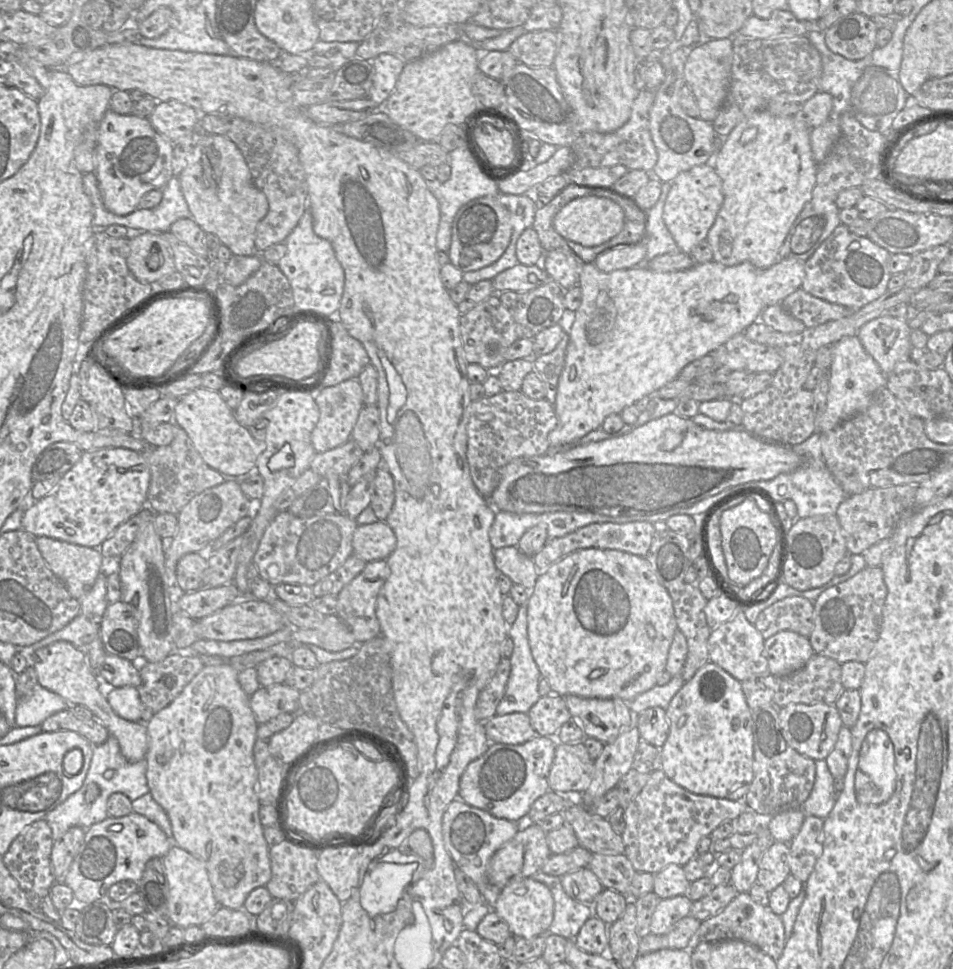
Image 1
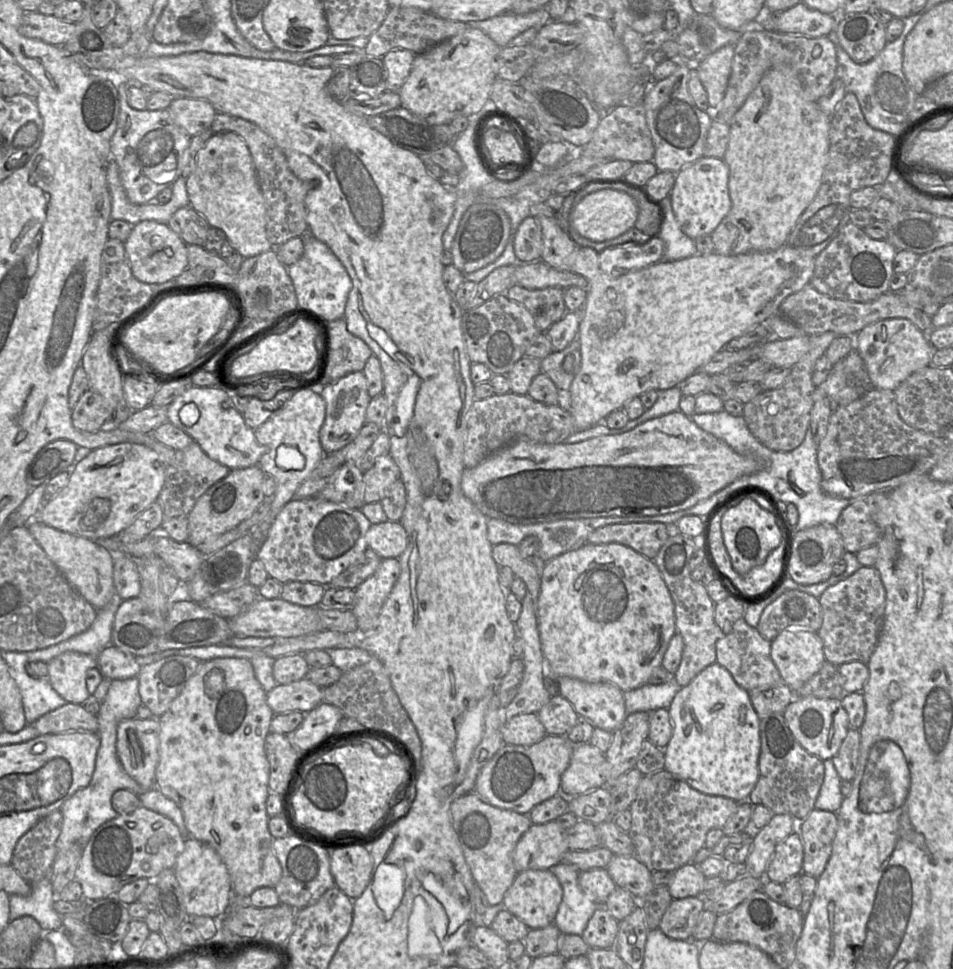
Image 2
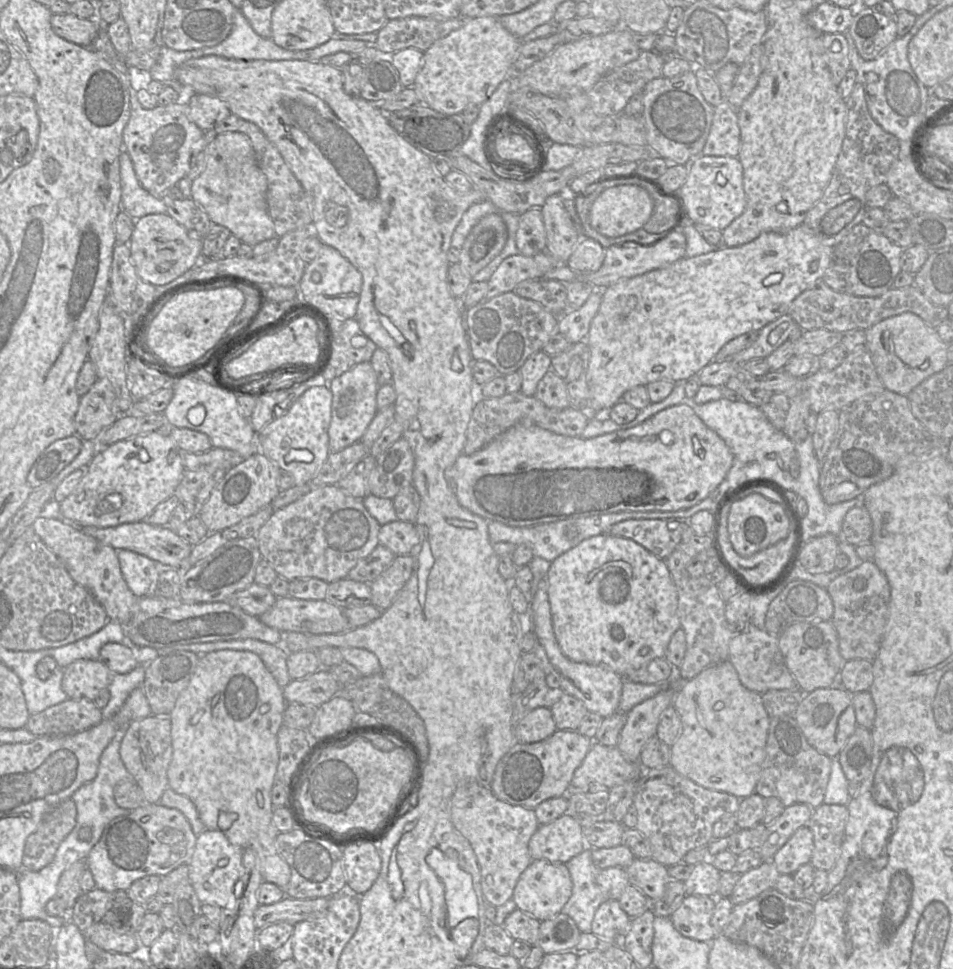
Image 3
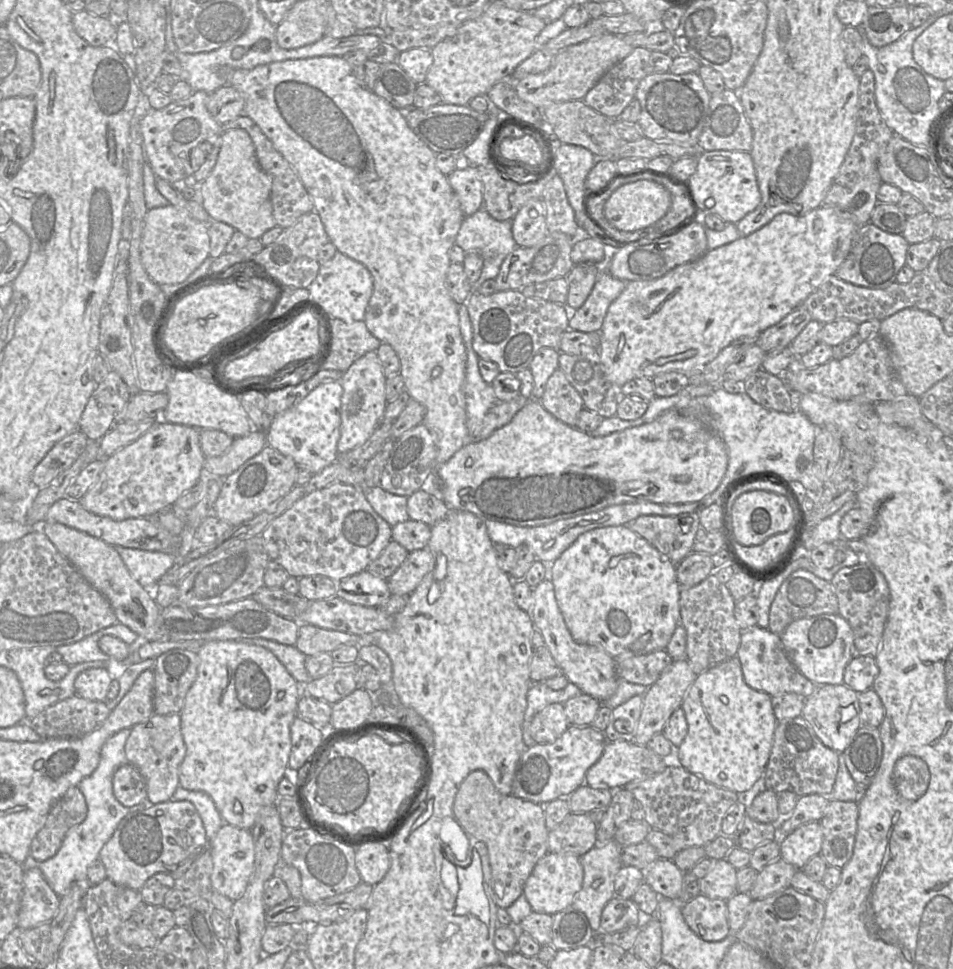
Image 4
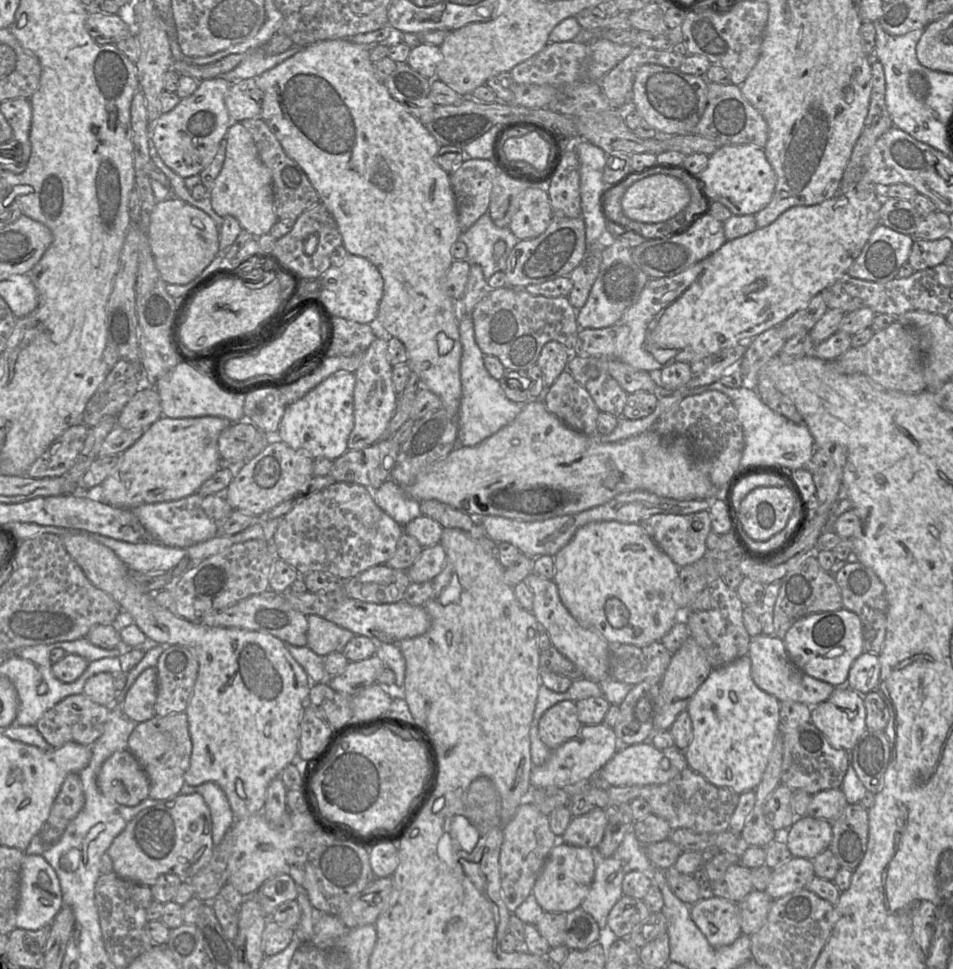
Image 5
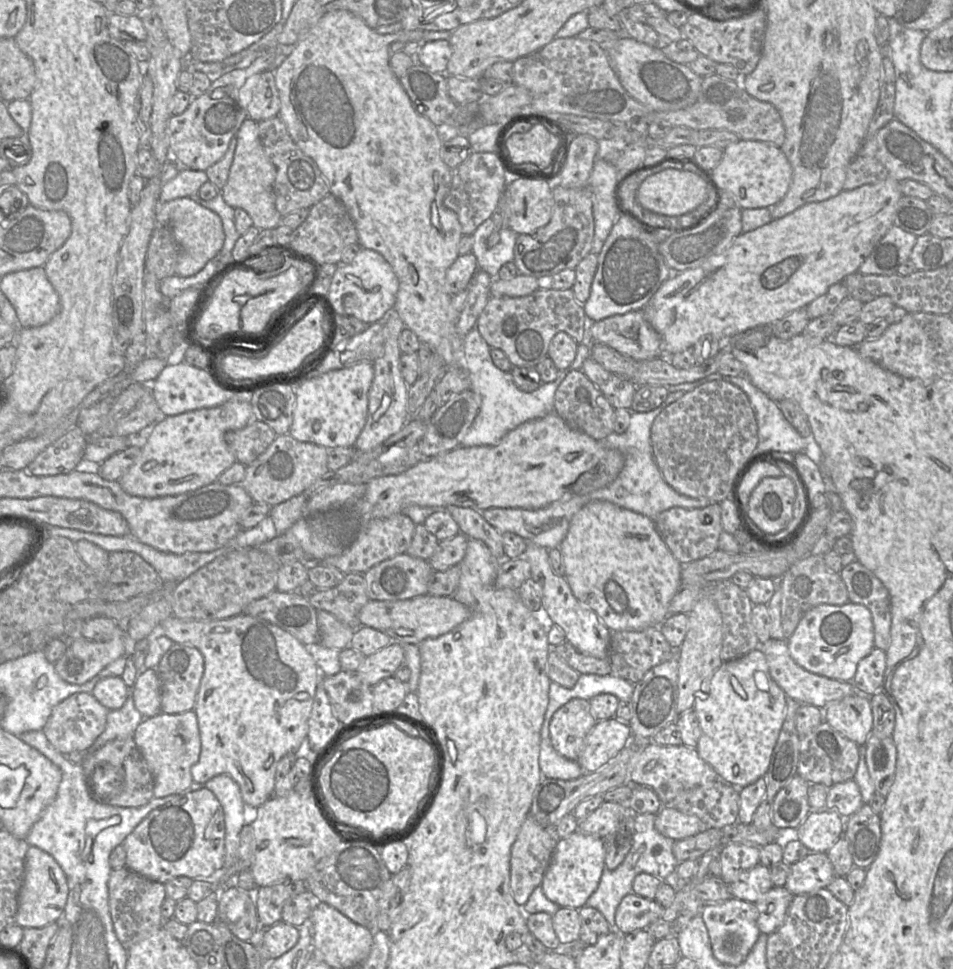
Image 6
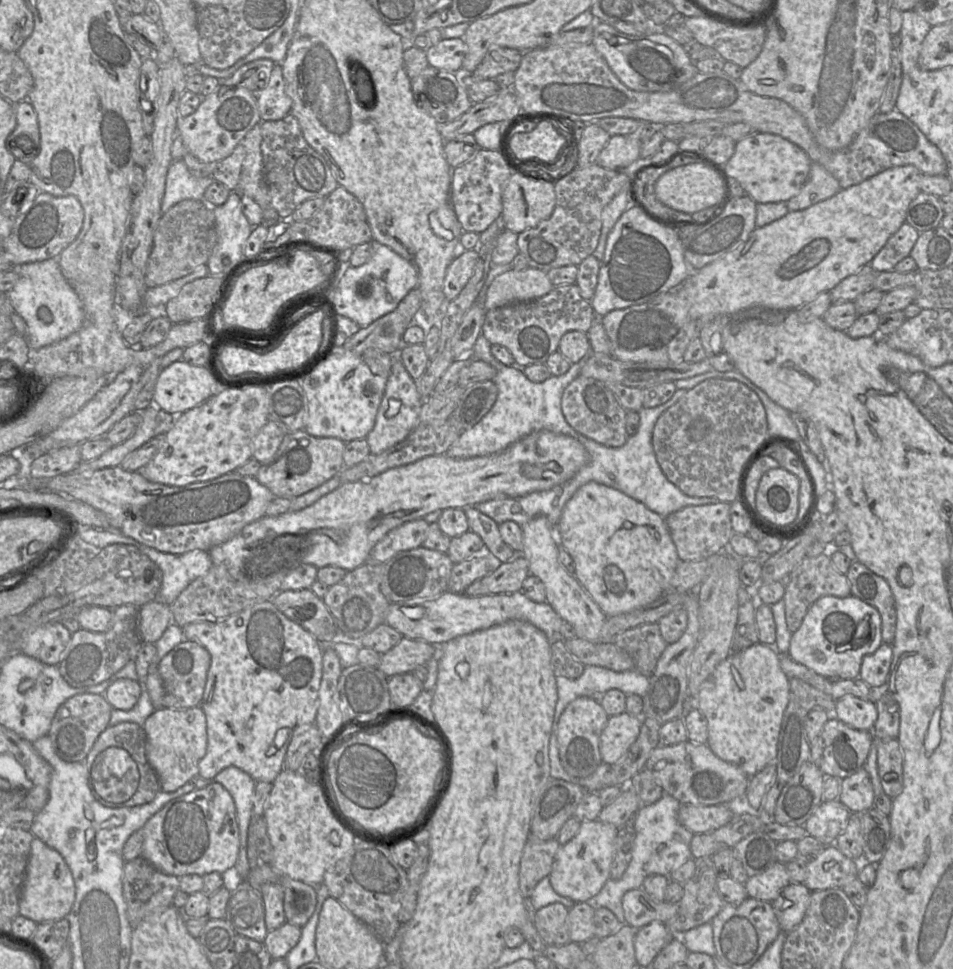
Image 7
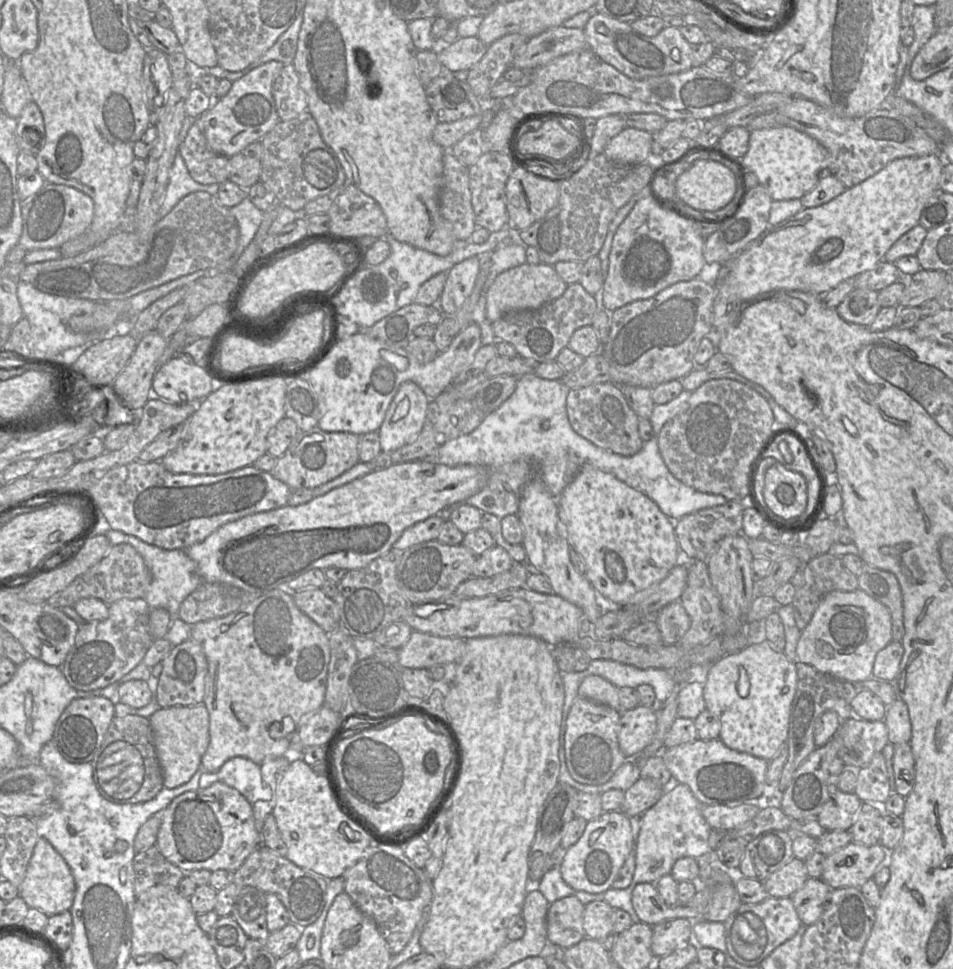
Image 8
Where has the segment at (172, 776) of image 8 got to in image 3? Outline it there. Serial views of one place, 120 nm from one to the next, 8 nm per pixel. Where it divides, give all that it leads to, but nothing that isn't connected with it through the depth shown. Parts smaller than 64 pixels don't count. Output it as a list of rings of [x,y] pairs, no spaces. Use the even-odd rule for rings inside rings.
[[[150,716],[135,720],[127,727],[120,745],[121,759],[141,788],[144,802],[158,803],[164,791],[169,788],[167,770],[172,759],[171,721],[168,716]]]

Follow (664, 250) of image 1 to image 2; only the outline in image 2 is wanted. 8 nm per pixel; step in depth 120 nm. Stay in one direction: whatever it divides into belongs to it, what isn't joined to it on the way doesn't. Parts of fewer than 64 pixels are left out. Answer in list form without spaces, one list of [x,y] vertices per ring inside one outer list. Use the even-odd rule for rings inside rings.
[[[667,196],[663,198],[660,202],[657,202],[655,205],[660,205],[661,210],[663,212],[663,219],[660,226],[660,230],[658,233],[658,237],[660,237],[665,243],[665,251],[664,251],[664,260],[680,260],[683,258],[691,257],[697,254],[697,248],[695,244],[695,240],[687,236],[683,233],[676,221],[675,215],[672,210],[670,197]]]

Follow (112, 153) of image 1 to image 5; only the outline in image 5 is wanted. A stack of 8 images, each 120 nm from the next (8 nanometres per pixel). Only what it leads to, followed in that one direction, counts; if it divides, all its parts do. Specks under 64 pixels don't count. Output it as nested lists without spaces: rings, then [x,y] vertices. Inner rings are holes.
[[[220,77],[201,81],[191,96],[181,99],[175,108],[168,113],[161,114],[155,121],[151,141],[163,162],[182,178],[199,175],[217,154],[219,144],[232,124],[232,119],[225,105],[225,95],[230,86],[231,83]]]

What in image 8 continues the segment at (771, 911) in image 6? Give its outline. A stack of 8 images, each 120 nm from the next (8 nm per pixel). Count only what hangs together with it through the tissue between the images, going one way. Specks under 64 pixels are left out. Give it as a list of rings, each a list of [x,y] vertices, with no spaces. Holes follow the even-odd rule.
[[[809,878],[790,898],[803,925],[814,924],[822,915],[831,888],[820,878]]]

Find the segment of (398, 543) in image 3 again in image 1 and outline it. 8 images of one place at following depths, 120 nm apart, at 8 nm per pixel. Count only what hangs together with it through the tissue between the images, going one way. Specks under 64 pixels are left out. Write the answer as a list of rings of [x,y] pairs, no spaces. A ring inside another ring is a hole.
[[[382,521],[358,525],[352,540],[353,555],[366,563],[386,560],[396,549],[397,538],[392,528]]]

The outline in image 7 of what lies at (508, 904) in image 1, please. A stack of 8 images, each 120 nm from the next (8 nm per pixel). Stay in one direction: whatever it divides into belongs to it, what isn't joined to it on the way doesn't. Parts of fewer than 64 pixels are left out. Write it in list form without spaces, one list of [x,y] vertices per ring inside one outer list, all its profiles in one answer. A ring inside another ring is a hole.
[[[600,820],[582,821],[575,837],[566,844],[560,845],[555,856],[549,874],[554,891],[575,903],[591,902],[610,878],[617,831],[618,828],[613,824]]]

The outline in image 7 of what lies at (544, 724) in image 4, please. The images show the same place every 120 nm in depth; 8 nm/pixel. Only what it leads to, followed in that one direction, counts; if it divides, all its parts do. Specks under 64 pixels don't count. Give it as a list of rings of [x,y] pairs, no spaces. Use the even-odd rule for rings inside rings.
[[[578,697],[562,712],[558,722],[557,742],[561,763],[571,776],[587,777],[603,763],[600,754],[600,736],[609,716],[599,701],[590,697]]]

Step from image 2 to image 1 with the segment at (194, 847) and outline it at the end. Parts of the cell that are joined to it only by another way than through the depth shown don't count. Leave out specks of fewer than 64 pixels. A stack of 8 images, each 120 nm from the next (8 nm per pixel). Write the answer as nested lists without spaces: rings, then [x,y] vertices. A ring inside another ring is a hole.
[[[173,844],[162,858],[169,886],[167,918],[172,925],[187,928],[201,926],[207,922],[220,907],[208,876],[205,863],[185,849]]]

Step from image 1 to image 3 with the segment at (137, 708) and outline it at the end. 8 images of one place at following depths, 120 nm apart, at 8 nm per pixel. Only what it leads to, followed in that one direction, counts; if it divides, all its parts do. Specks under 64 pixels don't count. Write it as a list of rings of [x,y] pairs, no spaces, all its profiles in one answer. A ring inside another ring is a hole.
[[[139,664],[132,671],[125,674],[112,674],[109,692],[110,699],[107,705],[101,709],[103,719],[115,715],[127,700],[130,693],[137,687],[142,686],[145,677],[145,665]]]

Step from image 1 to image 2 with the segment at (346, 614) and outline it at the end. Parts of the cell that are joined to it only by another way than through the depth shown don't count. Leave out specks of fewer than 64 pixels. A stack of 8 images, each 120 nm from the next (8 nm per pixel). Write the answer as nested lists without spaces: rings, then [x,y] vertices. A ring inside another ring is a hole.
[[[383,559],[375,573],[354,589],[356,598],[352,612],[357,619],[357,631],[377,628],[381,608],[400,574],[399,559]]]

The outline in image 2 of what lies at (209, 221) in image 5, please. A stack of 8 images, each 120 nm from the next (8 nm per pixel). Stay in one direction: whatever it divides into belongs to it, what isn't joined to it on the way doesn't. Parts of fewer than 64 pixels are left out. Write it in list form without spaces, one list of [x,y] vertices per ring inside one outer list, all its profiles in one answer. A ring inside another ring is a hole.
[[[152,220],[139,222],[132,227],[124,247],[133,276],[151,286],[176,279],[188,267],[187,245],[168,224]]]

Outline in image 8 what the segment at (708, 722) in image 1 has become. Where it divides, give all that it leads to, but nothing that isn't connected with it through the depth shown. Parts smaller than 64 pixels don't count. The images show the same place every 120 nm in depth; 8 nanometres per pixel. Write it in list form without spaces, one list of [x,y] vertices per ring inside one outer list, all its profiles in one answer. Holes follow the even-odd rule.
[[[767,640],[760,641],[748,645],[742,650],[724,655],[715,662],[713,662],[708,669],[707,678],[703,687],[703,698],[705,701],[706,709],[717,716],[721,723],[721,730],[719,739],[730,749],[738,752],[744,752],[753,755],[758,758],[770,761],[778,753],[782,744],[787,740],[788,736],[788,723],[790,716],[790,708],[797,688],[797,670],[793,662],[791,662],[785,653],[781,650],[776,649]]]

